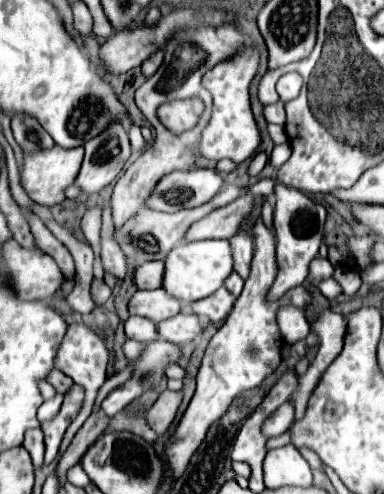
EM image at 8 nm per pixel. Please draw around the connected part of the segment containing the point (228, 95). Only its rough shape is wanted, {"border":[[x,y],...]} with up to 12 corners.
{"border":[[252,44],[204,74],[214,112],[200,156],[244,162],[260,150],[248,86]]}

